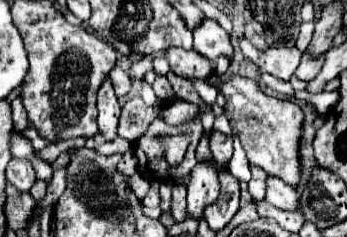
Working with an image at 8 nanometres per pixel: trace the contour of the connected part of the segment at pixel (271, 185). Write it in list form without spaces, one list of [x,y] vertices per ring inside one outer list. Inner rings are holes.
[[[266,175],[266,195],[264,201],[280,209],[298,209],[300,197],[294,193],[294,187],[288,187],[282,179]]]

